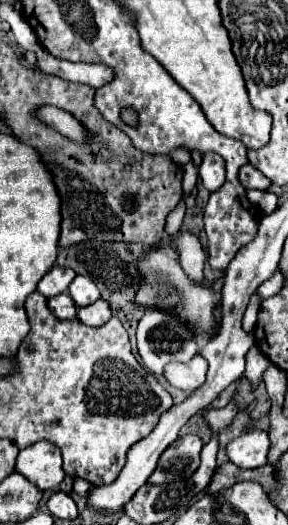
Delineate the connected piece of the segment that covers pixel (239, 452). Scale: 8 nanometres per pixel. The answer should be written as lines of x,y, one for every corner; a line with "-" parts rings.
251,429
227,445
227,457
243,469
253,469
269,463
269,449
269,433
263,429

